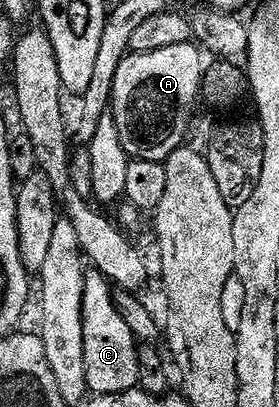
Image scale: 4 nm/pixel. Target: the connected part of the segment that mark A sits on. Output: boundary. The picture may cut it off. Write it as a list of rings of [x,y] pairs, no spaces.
[[[186,42],[173,44],[173,48],[131,52],[121,60],[109,113],[115,117],[128,159],[166,163],[167,157],[184,145],[195,101],[200,101],[203,89],[205,61],[199,52],[198,45]]]

